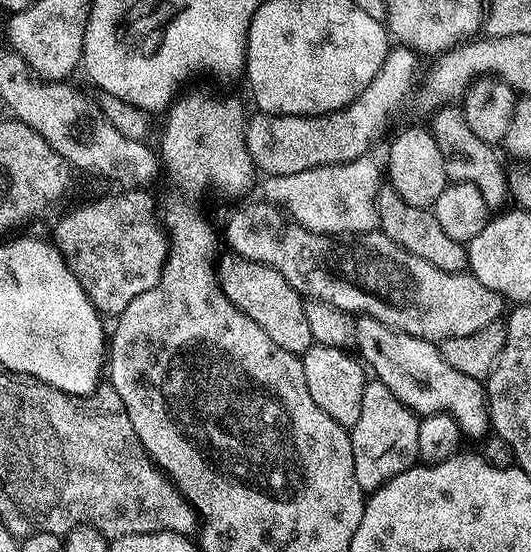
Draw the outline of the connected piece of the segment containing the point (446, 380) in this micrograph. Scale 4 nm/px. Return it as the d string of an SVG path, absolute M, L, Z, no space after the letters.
M364 315L356 318L355 342L356 352L360 360L371 370L376 380L382 381L403 404L412 409L418 415L431 413L449 413L459 423L462 434L466 438L481 437L490 432L489 424L489 399L485 395L485 386L478 378L471 375L463 375L463 371L455 371L447 359L443 359L440 348L434 342L427 339L419 339L415 335L401 333L390 325L384 325L379 319Z

